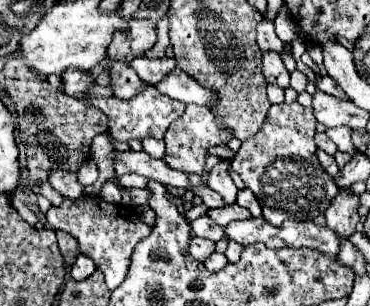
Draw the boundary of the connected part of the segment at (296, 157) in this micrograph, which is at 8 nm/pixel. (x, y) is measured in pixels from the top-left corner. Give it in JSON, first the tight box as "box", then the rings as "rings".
{"box":[232,103,336,225],"rings":[[[300,103],[272,105],[260,131],[242,143],[232,161],[232,169],[258,197],[262,217],[272,225],[280,225],[286,219],[304,221],[306,213],[324,213],[336,197],[334,179],[326,175],[316,159],[314,127],[312,107],[302,107]]]}

